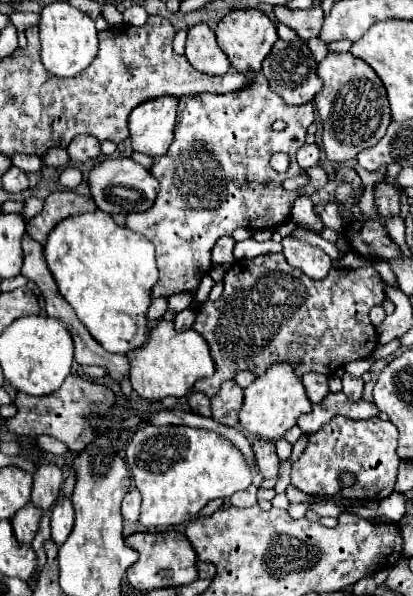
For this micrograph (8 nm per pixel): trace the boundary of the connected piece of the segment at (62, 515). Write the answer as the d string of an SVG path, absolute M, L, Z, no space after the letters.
M60 497L58 503L52 509L52 519L50 519L50 527L52 527L52 541L56 545L62 545L66 541L66 537L70 535L74 525L74 509L70 499Z

